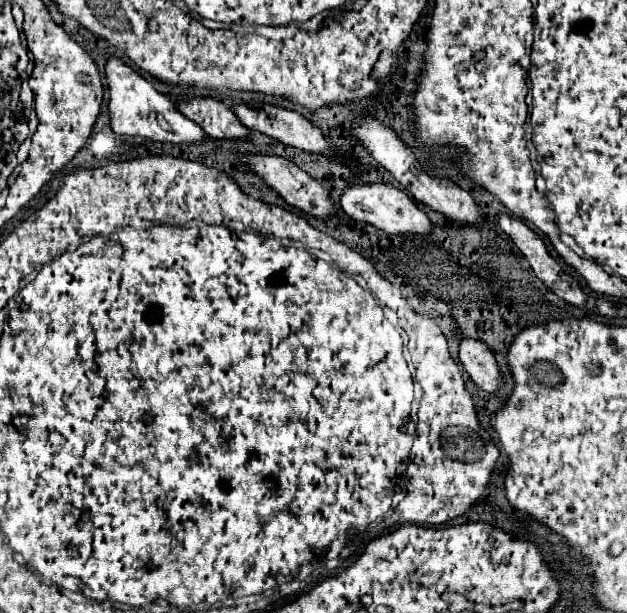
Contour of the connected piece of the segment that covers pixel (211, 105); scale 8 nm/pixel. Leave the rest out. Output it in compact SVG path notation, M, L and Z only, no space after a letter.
M193 98L179 104L189 120L197 122L211 138L217 140L247 140L249 130L239 122L235 112L231 112L223 102L213 98Z

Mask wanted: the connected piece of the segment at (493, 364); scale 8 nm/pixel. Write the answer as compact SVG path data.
M463 340L459 348L459 360L471 380L487 394L497 394L503 388L501 368L493 352L479 340Z

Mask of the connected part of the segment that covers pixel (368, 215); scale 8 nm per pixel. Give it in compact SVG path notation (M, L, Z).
M391 184L347 186L343 196L341 196L341 208L343 208L343 212L349 218L367 222L367 224L387 232L389 236L417 236L417 238L425 238L425 236L433 234L433 224L427 218L427 214L413 200L409 200L409 196L403 190L399 190L399 188L391 186Z

